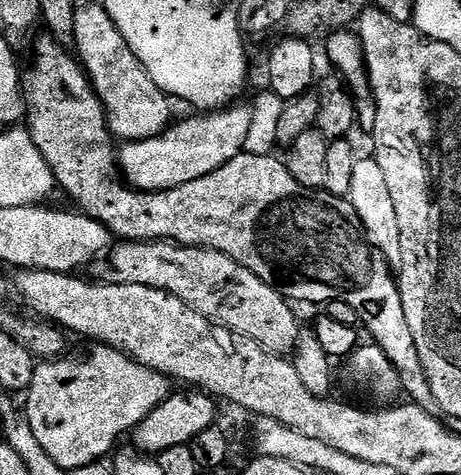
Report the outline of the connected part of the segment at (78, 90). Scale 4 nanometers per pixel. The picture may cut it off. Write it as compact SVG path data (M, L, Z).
M42 36L37 42L38 57L32 62L31 68L22 75L21 89L23 92L23 101L25 103L25 128L31 134L33 144L37 144L37 152L41 152L41 156L45 156L45 164L49 164L49 168L55 177L56 187L60 191L64 190L73 201L76 202L78 209L89 215L93 220L97 220L103 225L106 230L110 230L116 239L126 242L178 242L181 246L203 246L206 250L216 250L225 256L229 256L233 260L237 260L237 264L241 264L245 268L249 268L249 272L253 272L253 276L257 276L261 280L265 280L265 284L269 284L274 290L279 291L284 298L294 300L296 303L303 302L307 298L307 266L323 266L323 282L327 286L332 286L336 290L338 297L342 301L349 304L349 308L353 308L353 312L357 312L362 329L368 330L371 333L370 341L374 345L381 348L381 352L385 352L385 356L393 364L393 368L399 374L399 389L404 395L408 394L410 401L422 408L427 414L438 415L440 413L437 400L433 396L433 390L429 388L429 382L425 376L425 368L421 368L421 356L417 356L417 344L413 344L413 332L409 332L409 323L405 320L405 308L401 304L401 296L399 295L399 283L393 277L392 269L389 267L387 260L367 241L361 220L357 216L357 212L353 208L353 204L347 198L338 198L328 192L328 190L310 190L301 184L297 184L297 180L293 180L293 176L289 172L286 161L275 158L270 158L267 154L250 154L244 152L238 154L233 160L229 160L225 164L221 164L221 168L217 168L213 172L209 172L209 176L201 176L197 180L189 180L189 184L181 184L172 190L137 190L134 186L128 184L117 163L117 142L113 137L110 128L107 127L107 114L103 111L99 97L95 95L95 89L91 87L91 81L87 79L87 74L80 66L78 59L64 46L64 43L57 41L56 38L50 36Z

